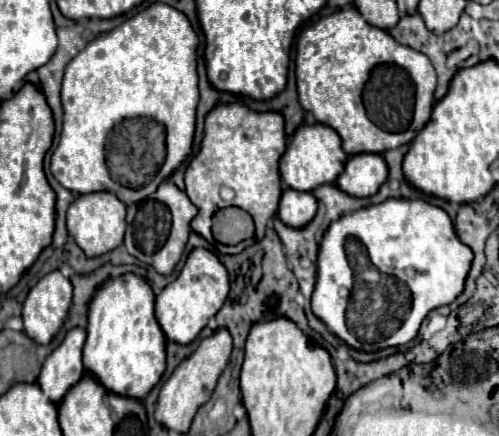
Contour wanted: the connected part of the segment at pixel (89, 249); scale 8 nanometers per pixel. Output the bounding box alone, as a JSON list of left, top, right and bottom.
[67,191,125,257]

